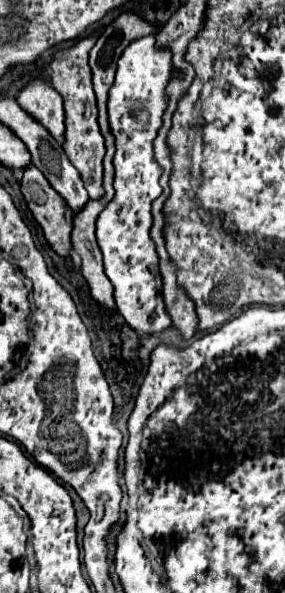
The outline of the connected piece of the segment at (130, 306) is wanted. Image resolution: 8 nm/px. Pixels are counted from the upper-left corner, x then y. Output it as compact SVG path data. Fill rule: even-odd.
M155 34L133 40L119 58L117 78L115 78L113 88L109 90L109 102L107 102L109 124L111 124L111 132L115 136L115 146L117 146L117 152L115 152L115 182L113 182L115 196L97 218L97 242L99 242L99 248L103 252L105 274L111 280L113 290L115 290L113 296L115 296L115 306L117 306L119 314L125 318L125 322L133 330L145 332L145 334L161 332L171 324L171 318L167 316L167 308L165 308L163 296L161 296L163 278L159 276L159 256L155 252L155 242L151 240L149 232L151 232L151 226L153 226L151 202L161 192L161 186L159 186L161 166L153 158L153 140L157 136L157 130L163 124L163 120L159 118L159 112L161 112L159 106L167 106L169 96L167 96L165 88L175 74L177 72L175 72L175 66L171 62L171 48L157 46Z

